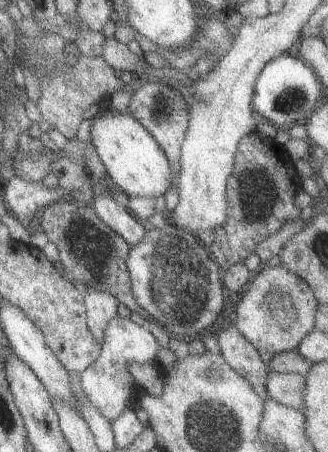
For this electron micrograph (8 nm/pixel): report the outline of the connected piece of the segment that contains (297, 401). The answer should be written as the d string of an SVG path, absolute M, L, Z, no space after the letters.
M270 373L266 377L266 393L268 399L302 411L302 399L304 399L304 387L306 387L306 377L302 375L280 375L280 373Z

